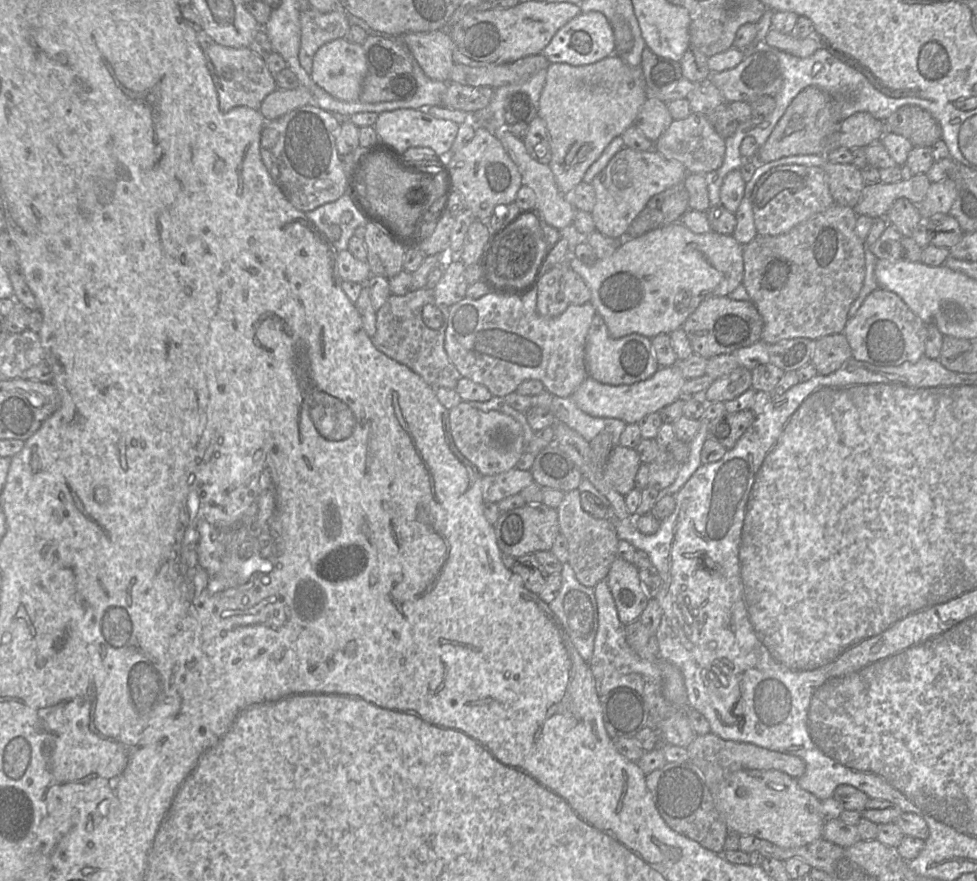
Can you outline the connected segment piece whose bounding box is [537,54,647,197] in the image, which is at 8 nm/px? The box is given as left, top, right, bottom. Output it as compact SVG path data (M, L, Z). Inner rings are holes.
M610 55L597 62L582 66L567 63L550 63L545 84L538 102L537 116L545 123L550 148L549 167L554 175L558 190L565 196L582 182L582 178L602 154L608 144L631 125L647 99L645 81L639 67L630 67L622 56Z

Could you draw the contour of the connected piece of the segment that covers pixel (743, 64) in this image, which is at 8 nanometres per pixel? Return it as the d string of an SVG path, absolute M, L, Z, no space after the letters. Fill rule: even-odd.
M766 51L747 54L734 68L711 73L709 79L720 90L725 103L750 103L764 95L774 97L782 86L778 58Z

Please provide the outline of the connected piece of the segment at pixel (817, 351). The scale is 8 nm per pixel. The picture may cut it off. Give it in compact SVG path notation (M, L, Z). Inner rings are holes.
M842 332L816 340L810 363L814 365L818 374L829 375L837 371L851 357L850 345Z

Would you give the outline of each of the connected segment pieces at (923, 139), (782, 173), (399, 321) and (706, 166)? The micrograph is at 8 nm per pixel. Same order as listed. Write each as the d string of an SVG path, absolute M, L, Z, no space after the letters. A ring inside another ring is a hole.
M903 106L885 121L886 132L905 137L913 147L932 147L942 139L940 123L927 110L919 106Z
M782 165L771 168L755 184L750 202L759 235L776 236L791 230L834 204L827 177L820 166Z
M421 288L405 295L390 294L376 312L373 345L386 356L406 365L428 385L455 389L462 375L444 349L448 307L435 301L433 289Z
M691 113L687 118L673 120L653 149L666 159L682 163L688 174L707 174L721 166L726 146L725 139L712 128L705 115Z

